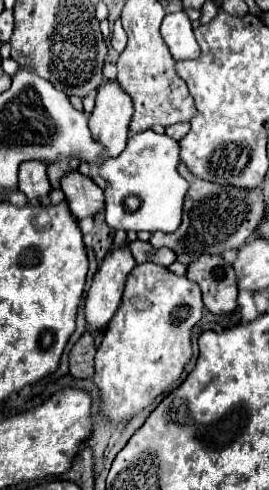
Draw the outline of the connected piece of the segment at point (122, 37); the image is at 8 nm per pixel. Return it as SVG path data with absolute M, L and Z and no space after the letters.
M120 19L114 23L114 31L112 31L112 47L114 47L116 51L122 51L122 49L126 47L126 31L124 31Z

